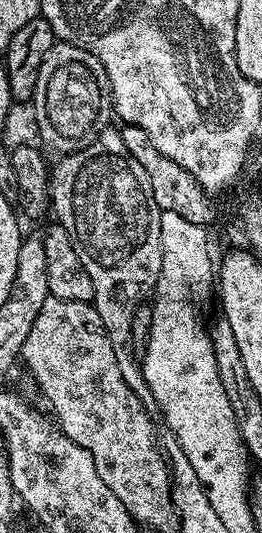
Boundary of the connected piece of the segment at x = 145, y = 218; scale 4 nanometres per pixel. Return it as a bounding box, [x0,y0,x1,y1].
[49,128,163,408]

